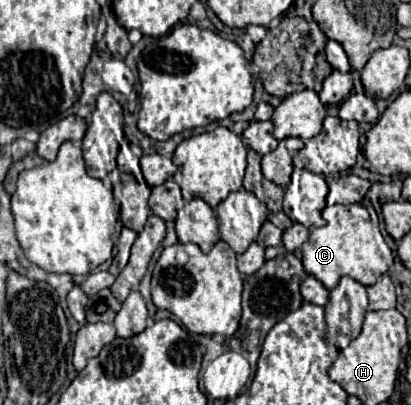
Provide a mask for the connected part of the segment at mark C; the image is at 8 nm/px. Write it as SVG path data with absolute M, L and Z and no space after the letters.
M366 202L354 204L335 204L333 207L325 207L323 219L327 221L323 227L315 227L309 235L309 239L303 243L303 267L309 275L319 279L327 289L337 287L339 279L343 275L359 281L361 285L373 285L377 283L383 273L386 273L394 262L394 253L387 245L379 228L378 216L371 204Z

